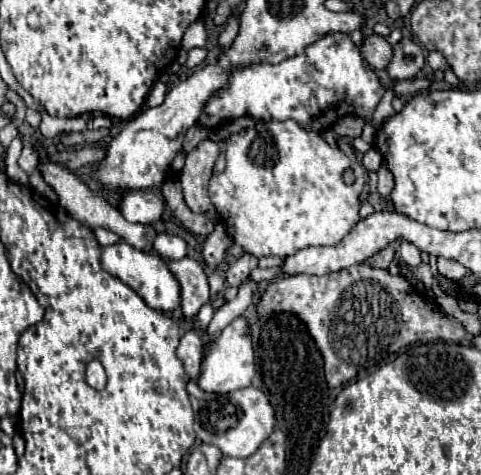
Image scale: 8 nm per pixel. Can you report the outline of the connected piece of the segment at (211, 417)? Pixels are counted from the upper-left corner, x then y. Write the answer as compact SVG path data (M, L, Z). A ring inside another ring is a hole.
M189 381L187 391L195 411L195 425L193 425L195 435L203 443L211 443L219 447L223 455L229 455L229 457L253 455L275 427L273 407L265 397L265 393L257 387L245 387L227 395L217 395L217 393L207 393L199 389L195 381Z

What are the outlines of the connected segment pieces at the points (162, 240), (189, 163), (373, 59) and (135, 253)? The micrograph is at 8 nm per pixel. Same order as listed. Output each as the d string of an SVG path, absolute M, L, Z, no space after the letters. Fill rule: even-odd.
M161 233L161 235L157 235L153 247L165 259L183 259L187 255L187 243L177 235Z
M203 139L185 157L185 165L179 173L179 181L183 187L185 203L195 213L205 213L213 209L211 201L207 199L207 183L211 179L211 171L217 155L219 155L219 145L211 139Z
M369 35L361 43L361 55L373 69L385 69L391 59L391 45L381 35Z
M119 241L115 245L101 245L101 267L113 277L121 279L125 285L129 285L149 307L157 311L173 311L179 307L179 281L173 277L173 273L161 257L143 253L131 247L129 243Z

